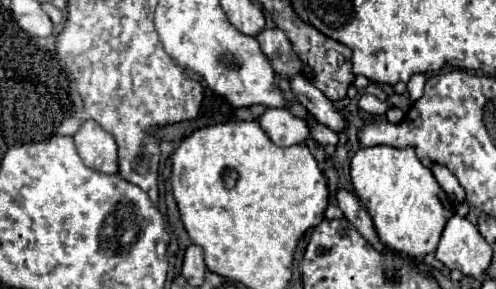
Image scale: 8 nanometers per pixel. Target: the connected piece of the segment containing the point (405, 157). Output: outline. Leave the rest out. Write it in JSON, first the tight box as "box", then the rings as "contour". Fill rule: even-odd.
{"box":[350,145,450,259],"contour":[[[376,145],[376,147],[362,147],[350,163],[350,177],[354,185],[354,193],[360,199],[360,203],[366,207],[368,215],[374,221],[376,233],[384,245],[388,245],[394,251],[400,251],[408,257],[422,259],[428,253],[434,253],[442,235],[442,229],[446,225],[446,219],[450,217],[450,209],[446,205],[446,193],[436,183],[432,171],[420,163],[416,157],[416,151],[412,147],[396,149],[388,145]]]}

